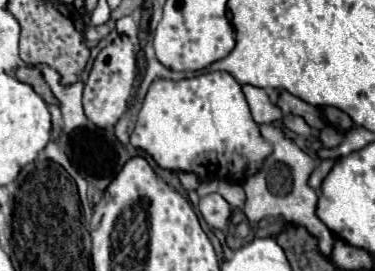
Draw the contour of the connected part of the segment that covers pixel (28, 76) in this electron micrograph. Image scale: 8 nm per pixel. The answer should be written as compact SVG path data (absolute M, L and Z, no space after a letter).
M24 66L24 68L18 68L18 70L16 70L16 76L18 76L22 82L30 84L30 86L44 98L46 104L50 104L50 106L58 106L58 104L60 104L58 98L50 92L48 84L44 82L44 76L42 76L42 72L40 72L38 66Z

